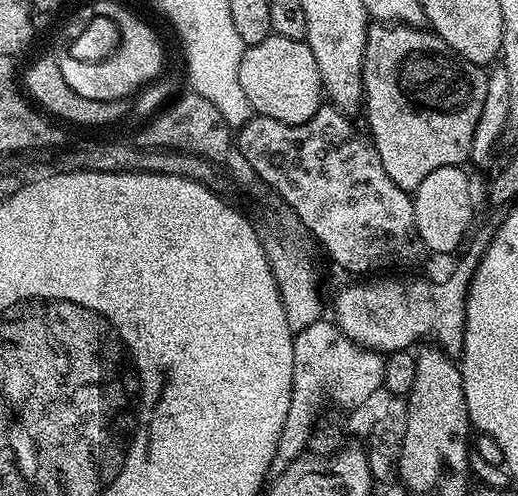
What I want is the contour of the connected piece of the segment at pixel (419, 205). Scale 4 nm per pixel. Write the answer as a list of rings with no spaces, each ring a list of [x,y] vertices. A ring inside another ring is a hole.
[[[465,166],[436,169],[433,173],[428,173],[428,177],[424,177],[424,181],[420,181],[412,193],[416,229],[427,252],[450,255],[465,241],[466,234],[470,231],[470,222],[474,219],[474,191],[470,188],[466,170]]]

